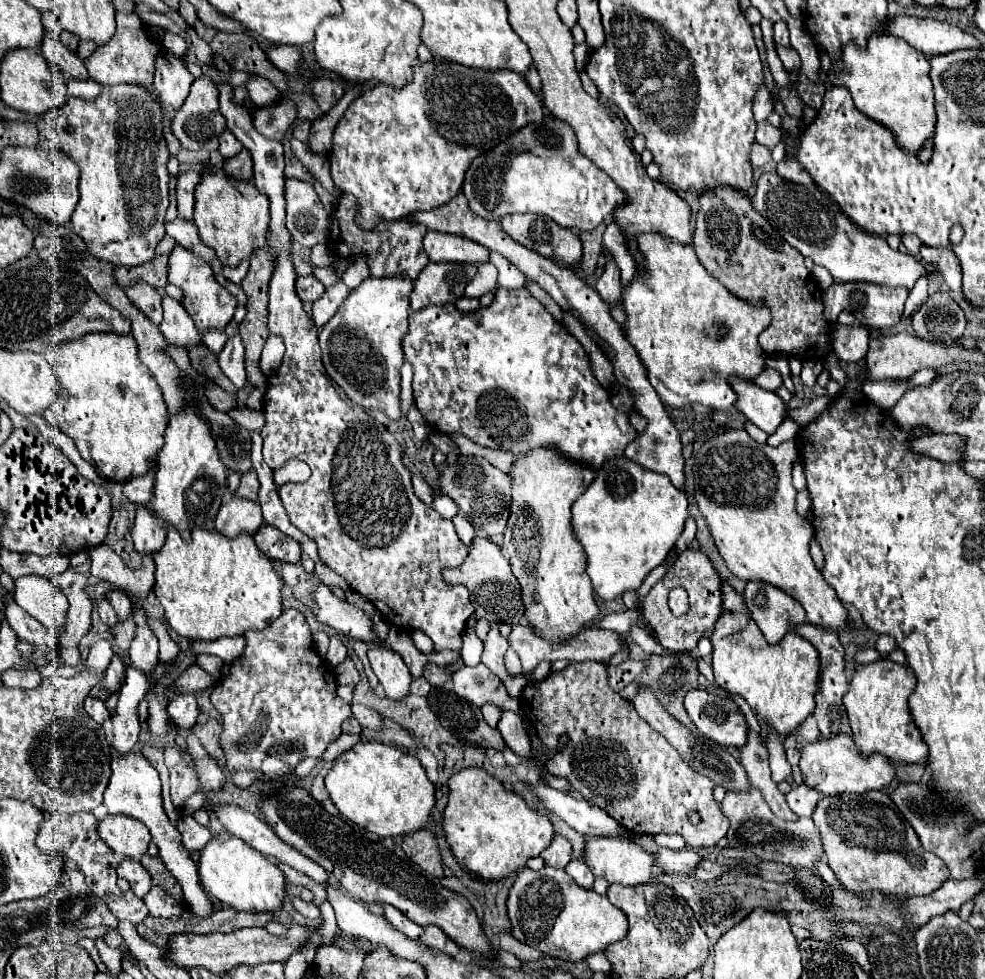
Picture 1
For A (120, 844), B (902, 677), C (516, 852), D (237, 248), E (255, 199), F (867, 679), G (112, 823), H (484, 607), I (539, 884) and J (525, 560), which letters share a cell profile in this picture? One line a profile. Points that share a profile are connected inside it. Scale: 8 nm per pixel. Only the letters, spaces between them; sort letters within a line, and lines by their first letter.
A G
B F
C
D E
H
I
J

